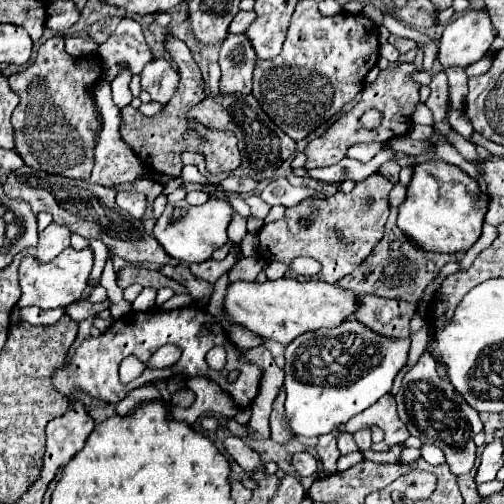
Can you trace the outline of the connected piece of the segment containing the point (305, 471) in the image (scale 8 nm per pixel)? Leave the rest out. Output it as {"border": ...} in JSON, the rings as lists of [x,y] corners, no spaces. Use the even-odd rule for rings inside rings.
{"border":[[[300,452],[300,454],[294,454],[292,458],[292,466],[296,470],[298,476],[314,476],[316,470],[318,470],[318,462],[312,454],[308,452]]]}

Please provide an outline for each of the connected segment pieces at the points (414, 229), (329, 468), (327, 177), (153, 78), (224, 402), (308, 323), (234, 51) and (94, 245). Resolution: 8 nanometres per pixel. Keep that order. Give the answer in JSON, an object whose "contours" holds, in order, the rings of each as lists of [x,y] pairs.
{"contours":[[[[428,160],[424,164],[414,166],[412,180],[406,190],[406,200],[398,208],[398,228],[422,250],[426,252],[466,252],[472,248],[472,244],[482,234],[484,214],[488,206],[488,196],[480,192],[480,186],[476,180],[472,180],[466,172],[462,172],[458,166],[446,164],[442,160]]],[[[332,430],[330,434],[324,434],[324,436],[318,438],[316,452],[318,452],[318,460],[322,464],[320,466],[322,470],[316,474],[316,480],[322,480],[322,478],[326,478],[326,476],[330,476],[330,474],[336,472],[336,460],[340,456],[340,452],[336,448],[336,436],[338,434],[340,434],[338,430]]],[[[382,150],[380,154],[376,154],[368,164],[362,164],[358,160],[350,160],[344,158],[342,162],[330,166],[330,168],[320,168],[320,170],[308,170],[306,176],[314,178],[318,182],[324,184],[336,184],[336,182],[344,182],[344,180],[356,180],[360,182],[362,178],[368,178],[372,172],[378,172],[380,164],[384,164],[386,160],[390,160],[396,152],[390,150]]],[[[158,58],[144,66],[144,70],[140,72],[140,80],[142,80],[142,90],[146,90],[152,96],[152,100],[168,104],[178,88],[180,76],[178,70],[168,60]]],[[[196,376],[196,378],[190,378],[186,384],[190,390],[194,390],[196,400],[190,408],[178,408],[178,410],[174,408],[174,414],[170,414],[170,420],[194,424],[198,420],[198,416],[202,416],[204,412],[220,414],[226,418],[236,416],[236,412],[238,412],[236,404],[232,402],[232,398],[226,392],[222,392],[222,388],[216,382],[212,382],[204,376]]],[[[280,278],[280,280],[266,280],[264,284],[260,282],[230,282],[226,288],[224,296],[224,314],[228,316],[230,322],[248,328],[254,334],[260,334],[264,338],[276,340],[282,346],[288,346],[296,336],[308,332],[308,330],[318,330],[318,328],[334,328],[342,324],[348,316],[352,316],[358,308],[356,294],[352,290],[344,290],[336,284],[326,284],[322,280],[294,280],[294,278]]],[[[230,34],[220,46],[220,96],[250,94],[252,92],[252,70],[254,70],[254,48],[244,34]]],[[[98,239],[89,240],[89,246],[94,251],[94,265],[88,283],[100,285],[101,275],[108,255],[108,248]]]]}

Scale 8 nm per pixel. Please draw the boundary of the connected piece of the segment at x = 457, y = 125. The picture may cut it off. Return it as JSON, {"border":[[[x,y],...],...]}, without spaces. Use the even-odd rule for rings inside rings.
{"border":[[[452,108],[450,114],[448,114],[448,122],[450,122],[450,126],[452,126],[460,136],[464,136],[466,140],[470,140],[470,136],[474,134],[474,128],[470,126],[470,122],[468,122],[468,118],[464,116],[462,110]]]}

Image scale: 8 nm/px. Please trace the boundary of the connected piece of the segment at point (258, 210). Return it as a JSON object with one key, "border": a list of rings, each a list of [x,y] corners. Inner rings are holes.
{"border":[[[254,194],[254,196],[246,198],[246,202],[248,202],[248,206],[252,208],[252,216],[254,216],[254,218],[260,218],[260,220],[264,220],[264,218],[266,218],[266,214],[268,214],[270,206],[268,206],[268,204],[258,196],[258,194]]]}

